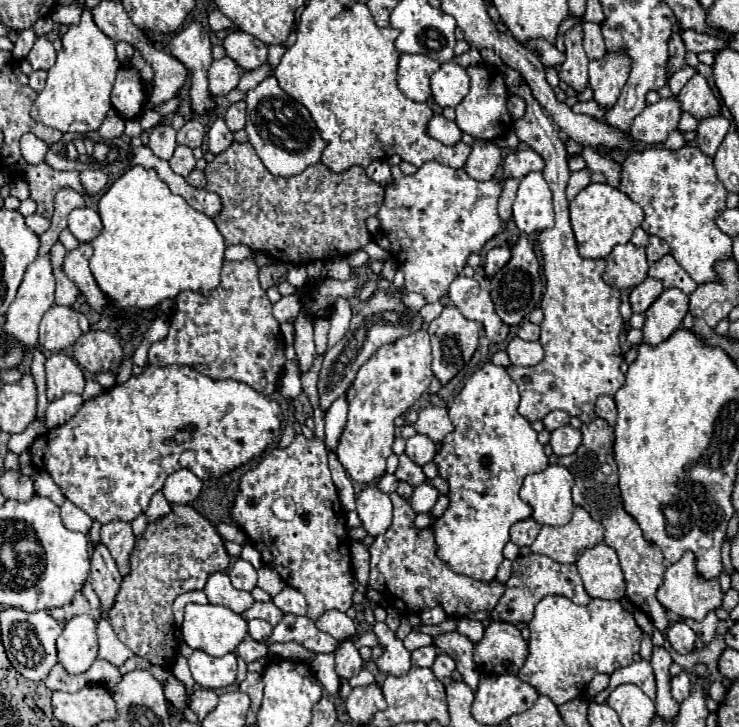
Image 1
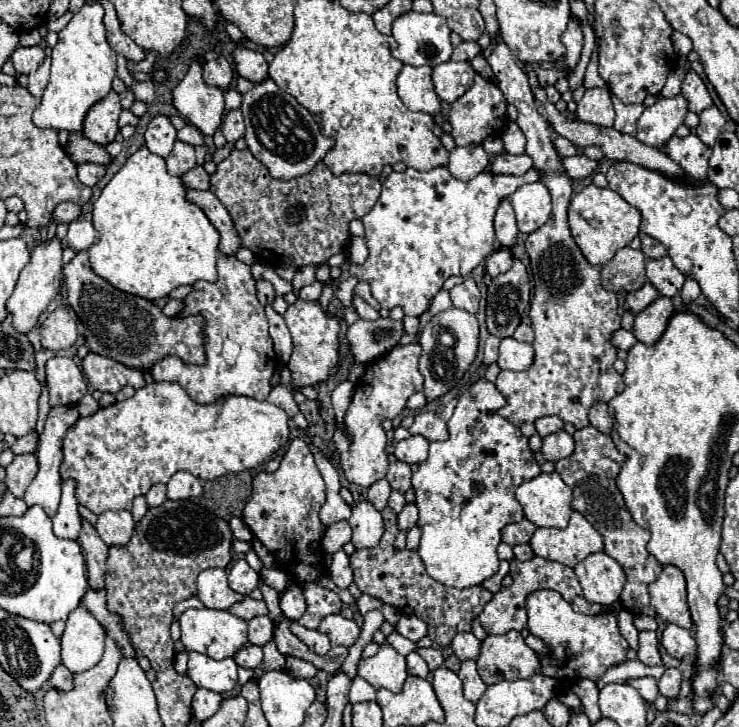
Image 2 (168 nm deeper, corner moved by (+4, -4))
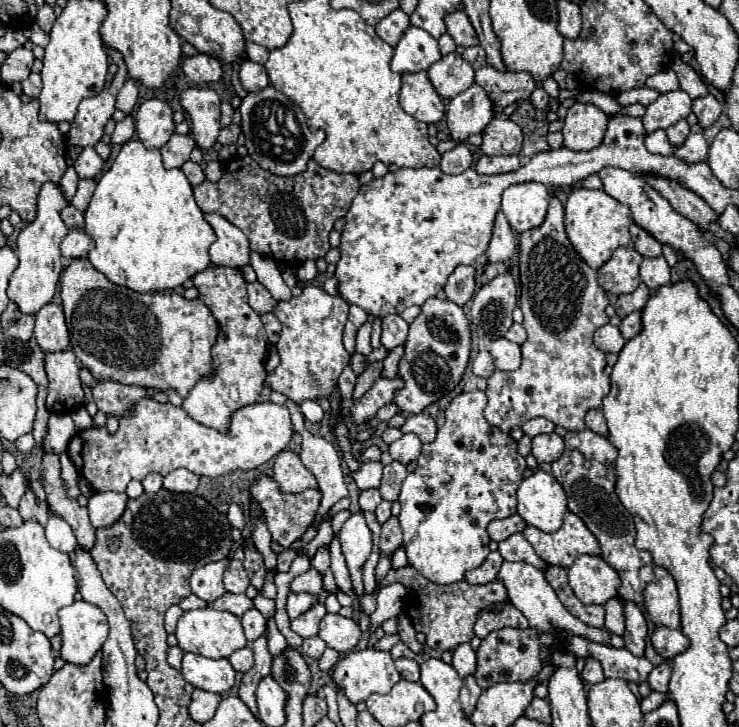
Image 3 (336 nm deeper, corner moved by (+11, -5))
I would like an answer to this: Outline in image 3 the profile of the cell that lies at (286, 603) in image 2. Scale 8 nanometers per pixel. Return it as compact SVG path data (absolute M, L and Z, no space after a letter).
M289 593L289 599L287 599L287 613L289 613L289 619L297 619L301 613L309 611L313 605L317 603L323 603L325 601L325 593Z

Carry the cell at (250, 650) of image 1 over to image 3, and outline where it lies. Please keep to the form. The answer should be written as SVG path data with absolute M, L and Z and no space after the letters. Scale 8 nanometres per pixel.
M243 647L243 649L237 649L231 657L229 657L229 663L233 665L235 671L239 673L245 673L253 667L253 651L251 647Z

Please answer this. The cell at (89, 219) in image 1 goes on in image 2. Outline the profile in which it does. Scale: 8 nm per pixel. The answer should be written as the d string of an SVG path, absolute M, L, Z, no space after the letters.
M78 218L68 224L68 246L74 252L88 250L92 244L96 244L96 240L98 240L98 232L90 220Z

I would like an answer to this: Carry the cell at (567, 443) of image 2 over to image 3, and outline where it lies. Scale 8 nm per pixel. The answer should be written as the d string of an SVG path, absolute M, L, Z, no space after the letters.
M557 433L533 437L531 455L537 459L537 463L553 463L561 457L561 453L563 453L563 439Z

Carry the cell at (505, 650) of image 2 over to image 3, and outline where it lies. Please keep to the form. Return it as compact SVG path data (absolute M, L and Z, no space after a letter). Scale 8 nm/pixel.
M503 627L499 631L489 633L483 641L481 647L477 649L477 673L475 679L481 685L481 689L487 689L495 683L501 681L531 681L535 679L541 669L541 643L539 643L539 631L537 629L513 629L513 627Z

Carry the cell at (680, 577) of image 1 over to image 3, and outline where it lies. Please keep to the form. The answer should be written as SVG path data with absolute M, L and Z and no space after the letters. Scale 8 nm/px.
M655 567L655 577L657 579L649 583L643 593L647 615L655 625L679 629L681 617L679 617L679 597L675 579L663 567Z

